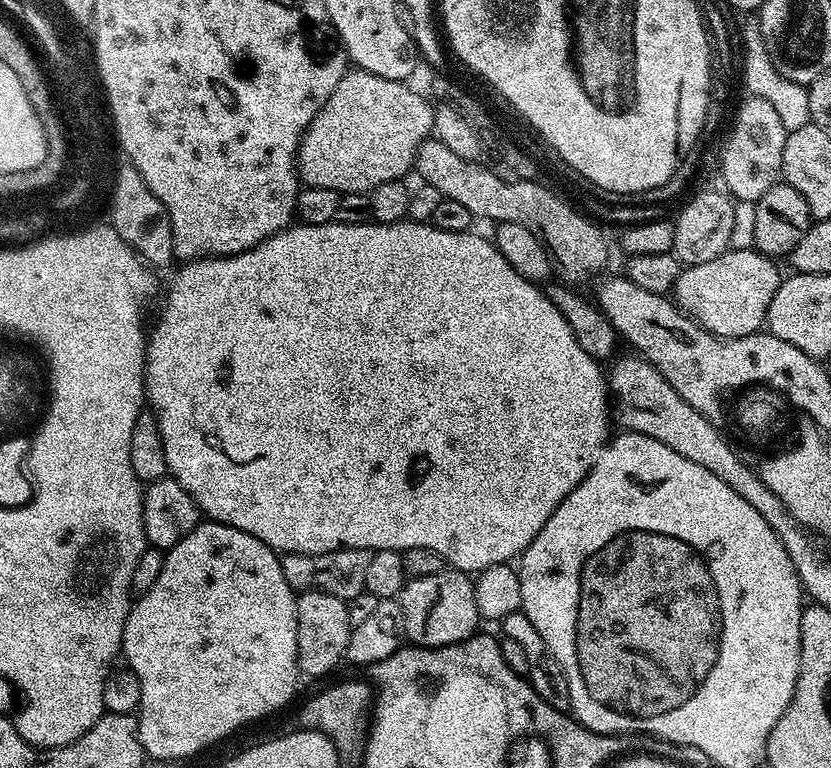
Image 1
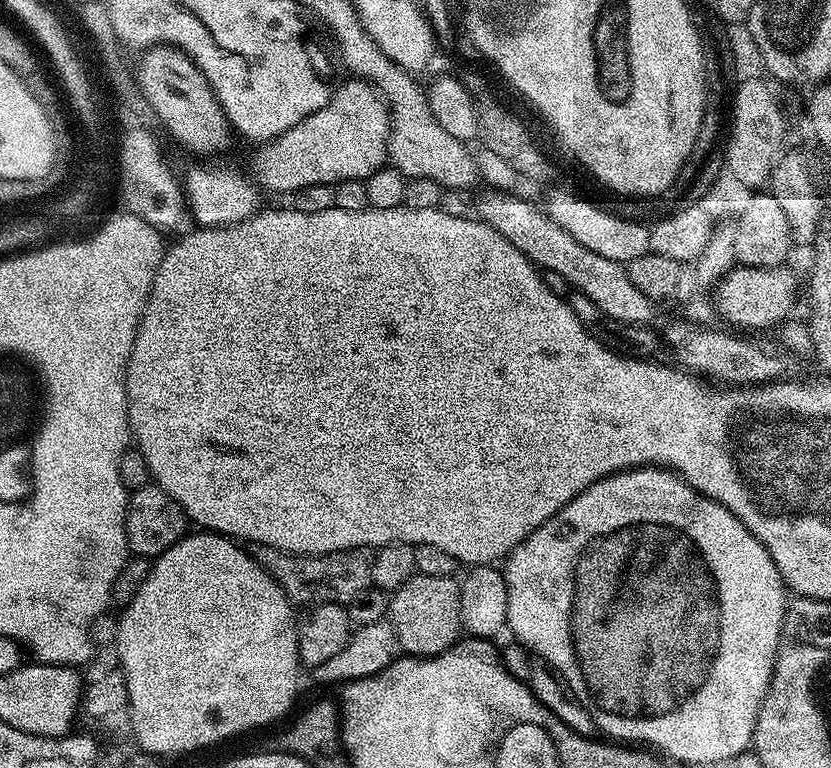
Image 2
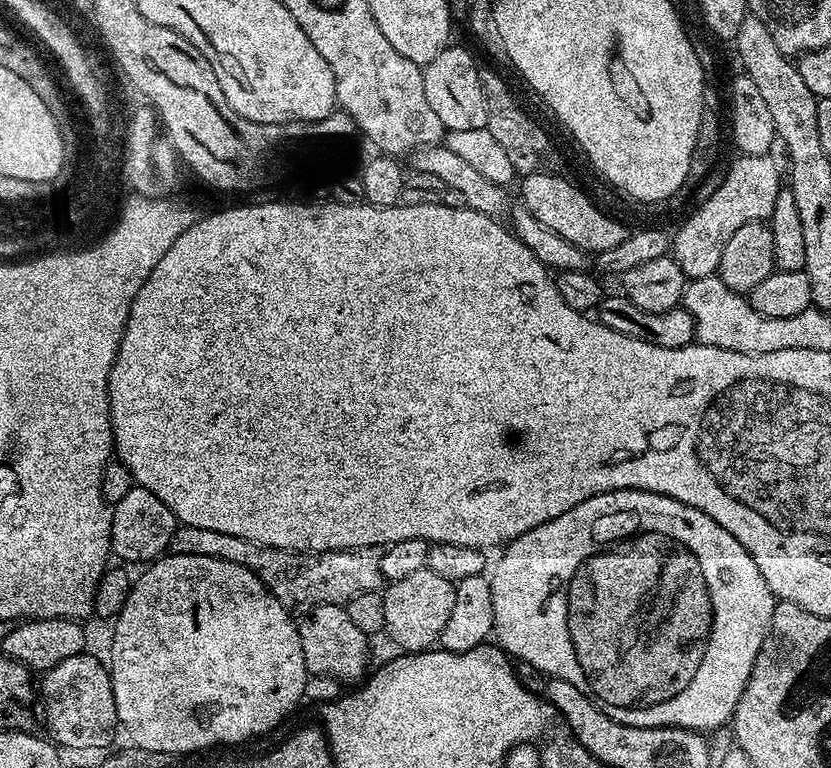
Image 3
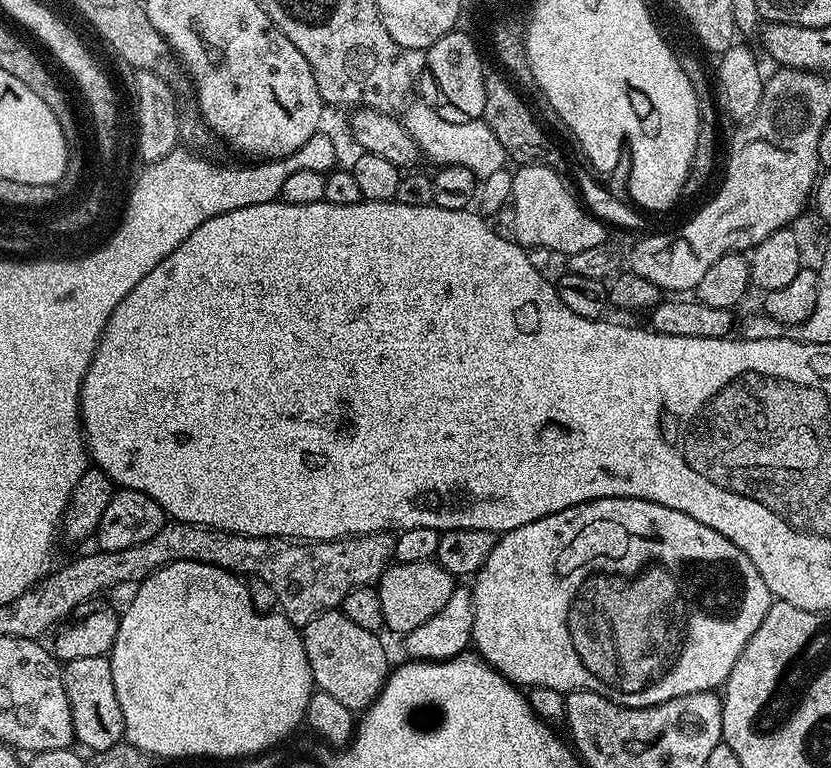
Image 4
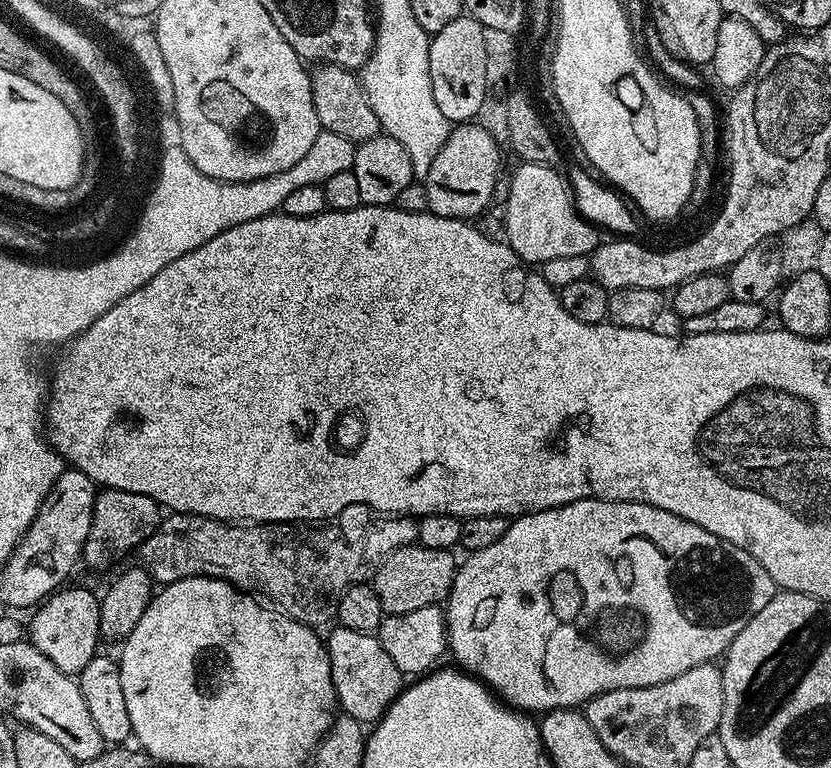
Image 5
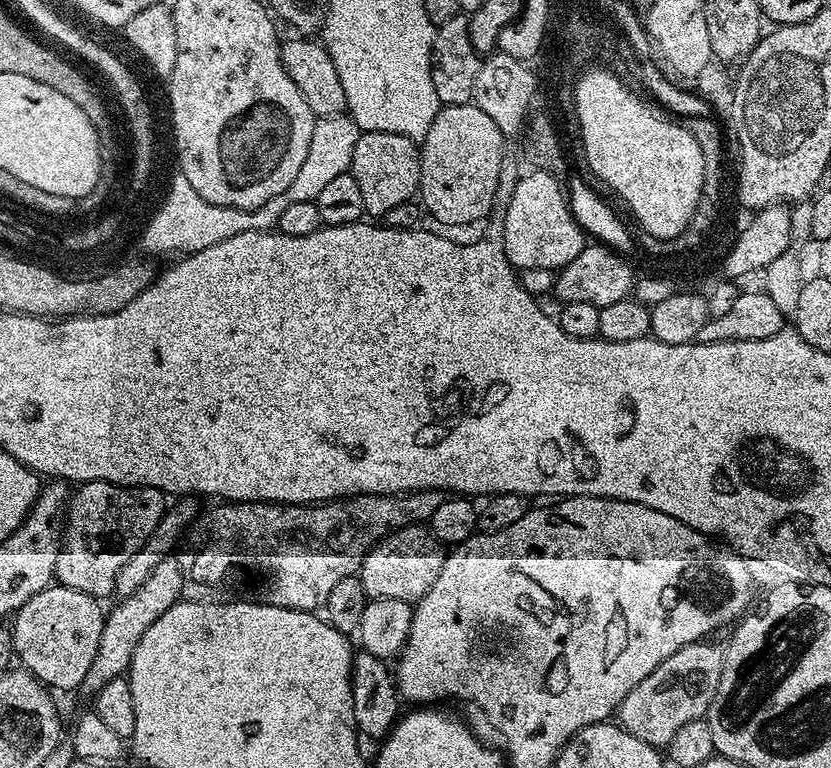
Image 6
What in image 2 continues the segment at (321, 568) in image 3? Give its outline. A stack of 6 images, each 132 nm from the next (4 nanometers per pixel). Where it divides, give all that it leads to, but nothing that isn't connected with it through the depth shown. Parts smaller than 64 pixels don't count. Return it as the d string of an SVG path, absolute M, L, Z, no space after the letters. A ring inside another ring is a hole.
M252 544L252 557L282 586L286 598L294 606L339 604L347 606L362 590L372 587L373 549L347 548L341 552L327 552L321 556L302 556L294 552L280 552L265 544Z

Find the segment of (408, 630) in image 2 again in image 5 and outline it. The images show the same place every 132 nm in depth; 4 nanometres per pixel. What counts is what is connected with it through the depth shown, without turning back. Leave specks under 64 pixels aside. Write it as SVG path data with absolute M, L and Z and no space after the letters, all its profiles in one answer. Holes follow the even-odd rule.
M420 543L408 544L394 550L384 559L383 566L376 572L374 587L382 610L389 616L410 614L410 610L422 610L422 606L443 605L448 599L456 577L458 560L447 548L430 550Z

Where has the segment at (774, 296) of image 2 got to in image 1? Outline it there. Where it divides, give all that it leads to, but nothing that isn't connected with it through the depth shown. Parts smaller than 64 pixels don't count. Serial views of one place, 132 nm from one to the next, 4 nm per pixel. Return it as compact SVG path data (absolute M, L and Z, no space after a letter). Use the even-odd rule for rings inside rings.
M731 249L723 252L718 258L710 258L710 262L701 264L689 264L681 271L676 279L674 300L681 312L692 317L700 327L712 332L713 335L723 338L748 336L753 332L759 332L765 327L770 302L774 302L774 294L778 290L782 279L782 271L775 259L764 256L750 249Z

